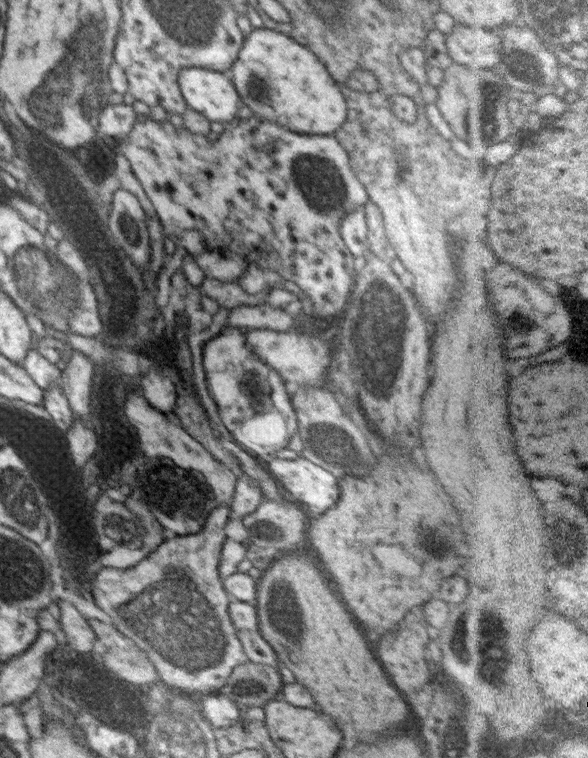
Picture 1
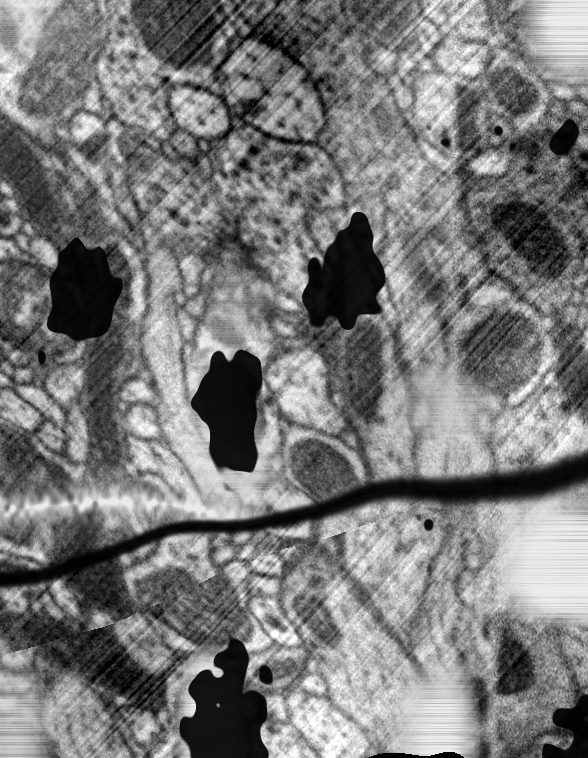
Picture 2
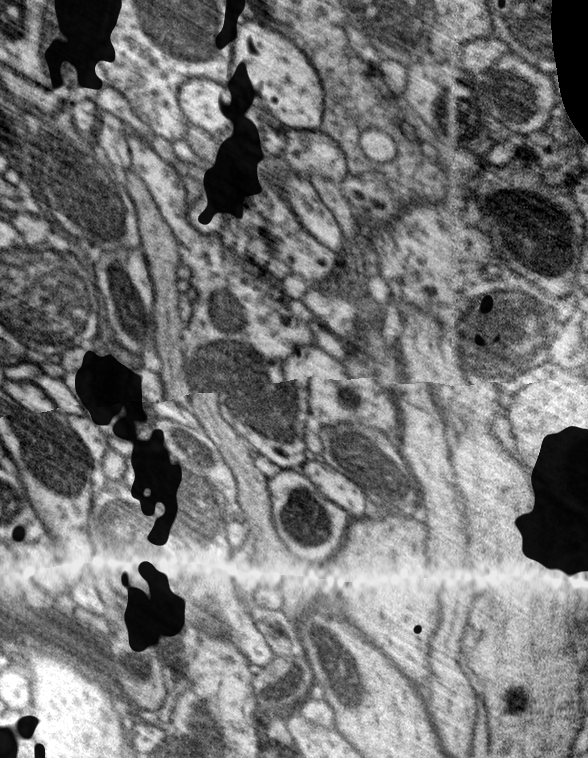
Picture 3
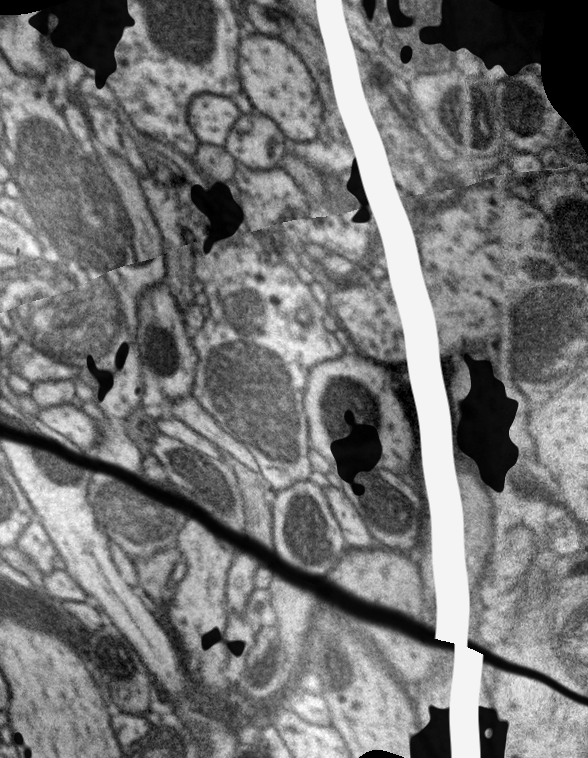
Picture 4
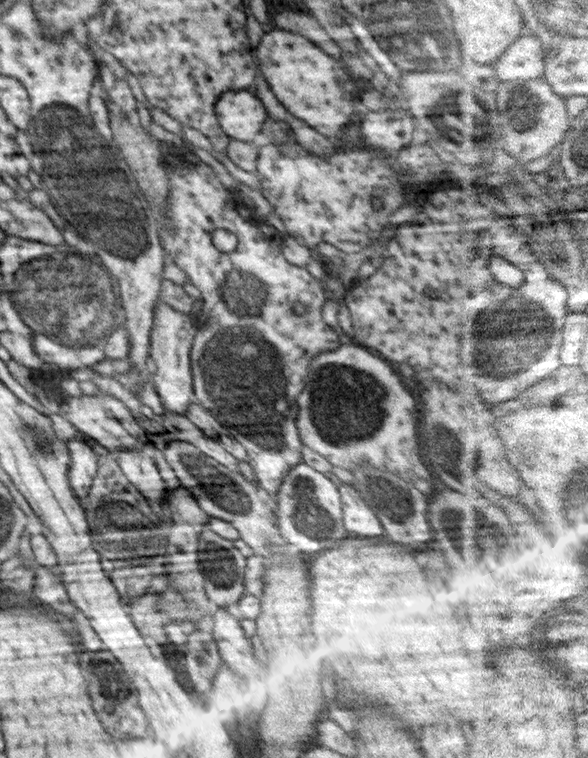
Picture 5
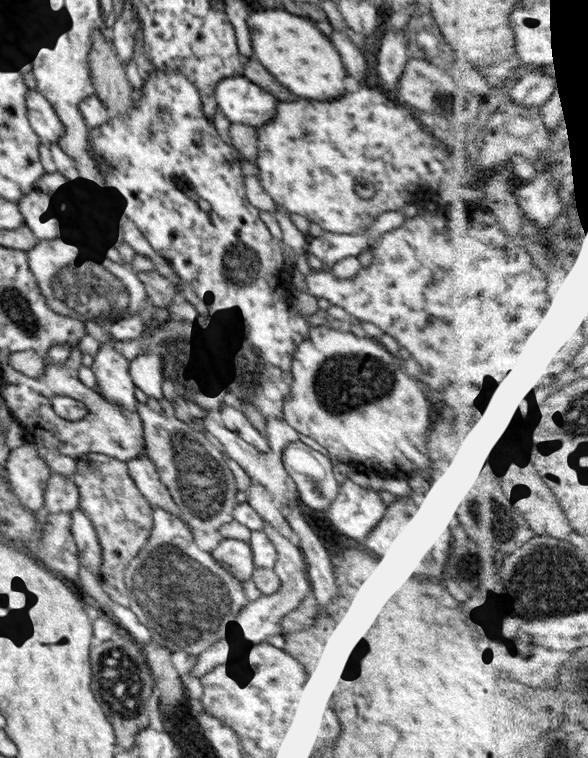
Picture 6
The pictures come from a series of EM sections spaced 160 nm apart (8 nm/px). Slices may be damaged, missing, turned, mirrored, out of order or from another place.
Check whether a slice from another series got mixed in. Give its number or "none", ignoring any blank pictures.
none

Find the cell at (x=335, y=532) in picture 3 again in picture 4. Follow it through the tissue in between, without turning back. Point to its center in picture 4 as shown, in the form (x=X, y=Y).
(x=307, y=540)

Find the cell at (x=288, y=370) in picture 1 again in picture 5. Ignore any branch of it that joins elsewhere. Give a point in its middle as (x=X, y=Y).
(x=347, y=390)

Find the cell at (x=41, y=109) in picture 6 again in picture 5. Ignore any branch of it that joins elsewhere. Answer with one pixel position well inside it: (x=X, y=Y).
(x=9, y=93)

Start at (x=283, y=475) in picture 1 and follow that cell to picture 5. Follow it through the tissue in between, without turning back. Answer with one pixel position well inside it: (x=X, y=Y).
(x=359, y=520)

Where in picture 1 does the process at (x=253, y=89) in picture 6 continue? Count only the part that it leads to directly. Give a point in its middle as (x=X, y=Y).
(x=211, y=94)

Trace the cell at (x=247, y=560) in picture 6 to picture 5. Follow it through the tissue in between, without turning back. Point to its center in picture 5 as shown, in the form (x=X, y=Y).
(x=221, y=565)

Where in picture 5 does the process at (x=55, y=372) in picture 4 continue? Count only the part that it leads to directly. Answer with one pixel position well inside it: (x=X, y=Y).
(x=58, y=357)

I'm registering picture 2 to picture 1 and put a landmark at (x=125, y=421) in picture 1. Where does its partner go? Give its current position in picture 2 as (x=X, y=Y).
(x=104, y=439)

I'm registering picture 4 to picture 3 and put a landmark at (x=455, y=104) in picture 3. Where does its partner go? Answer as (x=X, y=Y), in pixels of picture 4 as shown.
(x=468, y=109)

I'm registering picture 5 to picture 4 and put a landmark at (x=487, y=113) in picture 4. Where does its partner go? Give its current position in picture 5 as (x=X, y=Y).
(x=489, y=112)

